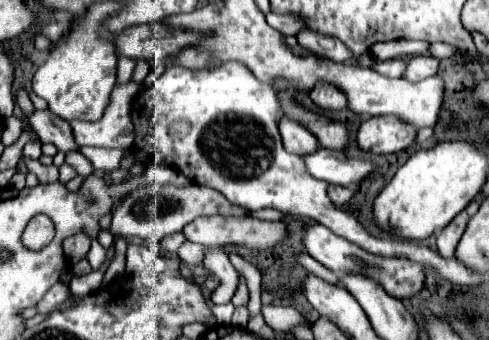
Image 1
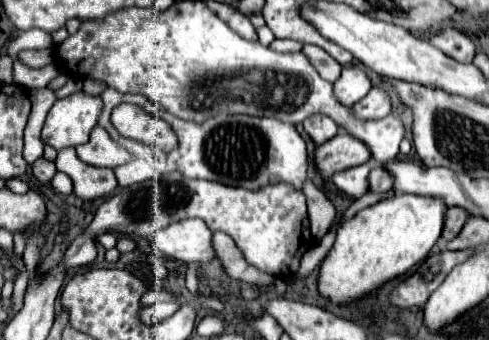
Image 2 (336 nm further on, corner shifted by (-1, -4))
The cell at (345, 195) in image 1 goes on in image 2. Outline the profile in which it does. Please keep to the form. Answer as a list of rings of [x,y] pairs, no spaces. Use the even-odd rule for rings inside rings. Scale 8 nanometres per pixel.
[[[375,166],[369,174],[369,192],[377,192],[377,194],[387,192],[389,184],[391,184],[389,176],[385,176],[385,172],[381,172],[381,166]]]

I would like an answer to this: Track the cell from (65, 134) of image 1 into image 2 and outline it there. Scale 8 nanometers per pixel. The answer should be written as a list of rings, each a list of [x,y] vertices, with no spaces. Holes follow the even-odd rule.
[[[75,148],[59,150],[55,164],[59,172],[65,172],[73,180],[73,192],[83,200],[109,196],[117,188],[113,170],[85,164],[75,156]]]

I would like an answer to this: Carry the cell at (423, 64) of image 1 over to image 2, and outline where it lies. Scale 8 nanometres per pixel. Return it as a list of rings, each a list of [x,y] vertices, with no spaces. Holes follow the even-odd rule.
[[[373,86],[369,90],[369,94],[359,100],[353,110],[357,112],[357,116],[361,116],[363,120],[375,120],[375,118],[385,118],[387,114],[391,114],[391,96],[385,88],[381,86]]]

